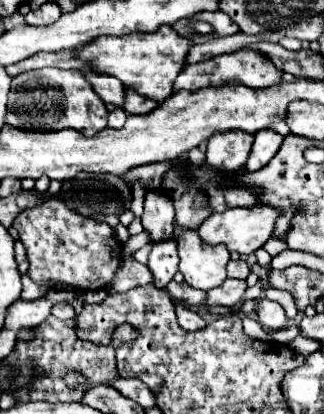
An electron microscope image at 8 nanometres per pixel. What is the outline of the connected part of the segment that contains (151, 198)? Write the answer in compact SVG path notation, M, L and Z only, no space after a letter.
M149 189L145 193L145 213L141 223L153 241L161 241L173 235L173 199L165 193L165 189Z

